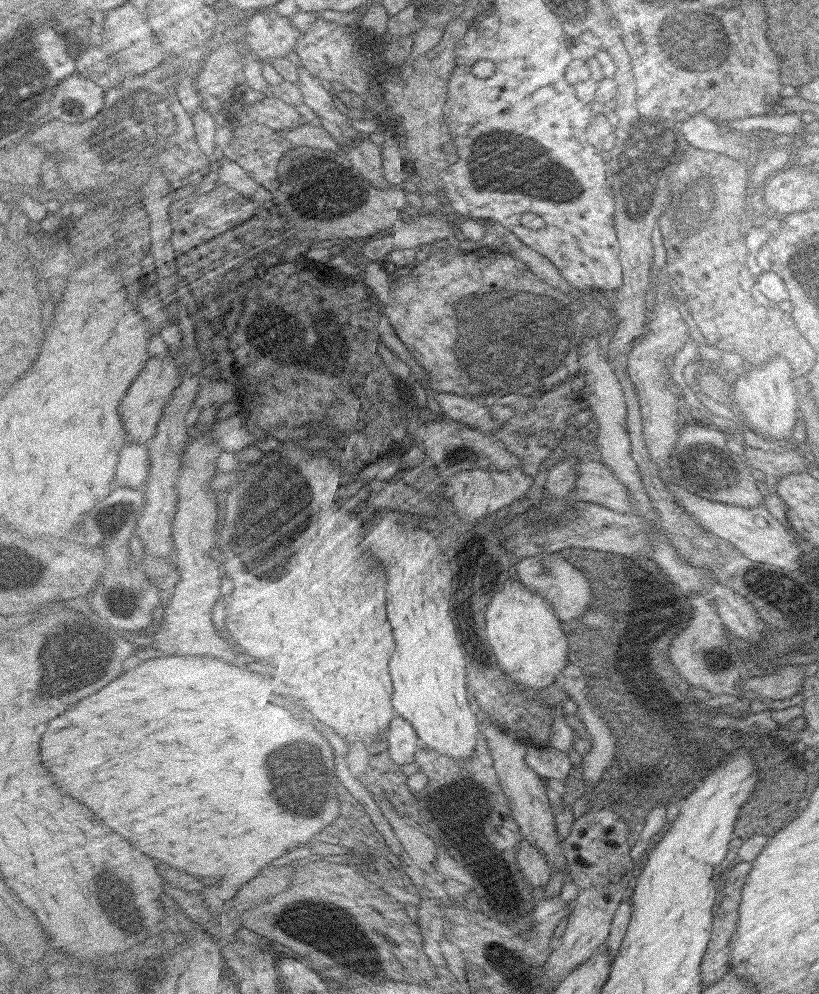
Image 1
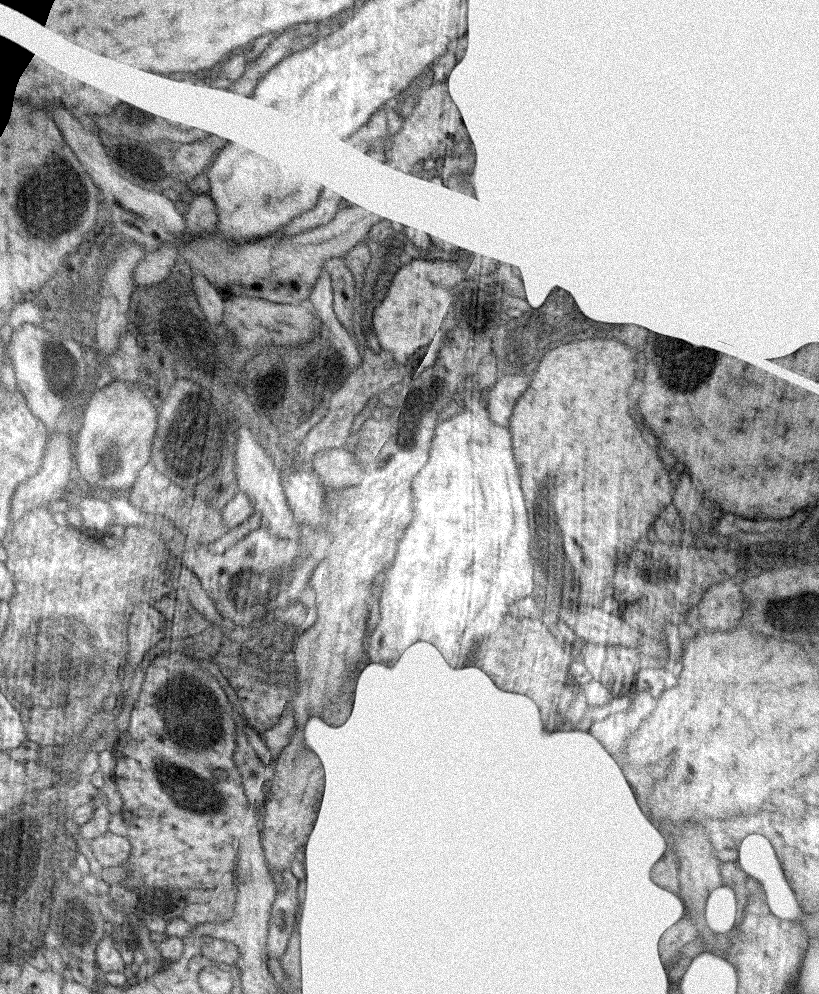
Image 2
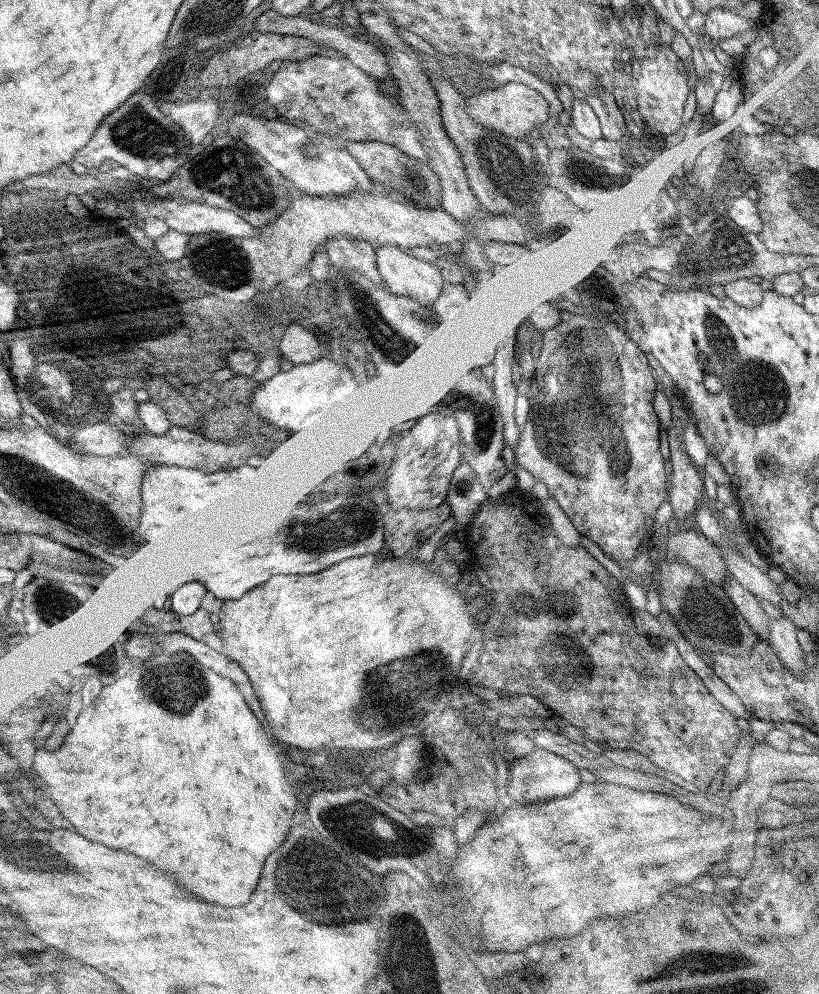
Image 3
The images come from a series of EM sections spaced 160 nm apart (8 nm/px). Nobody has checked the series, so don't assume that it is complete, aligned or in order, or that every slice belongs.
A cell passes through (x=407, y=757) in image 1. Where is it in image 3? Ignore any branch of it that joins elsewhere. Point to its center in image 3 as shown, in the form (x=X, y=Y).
(x=187, y=599)

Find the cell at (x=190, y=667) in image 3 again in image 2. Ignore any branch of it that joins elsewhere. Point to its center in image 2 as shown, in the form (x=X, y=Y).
(x=768, y=431)

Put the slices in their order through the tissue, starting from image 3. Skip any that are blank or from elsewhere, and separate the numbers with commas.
3, 1, 2

